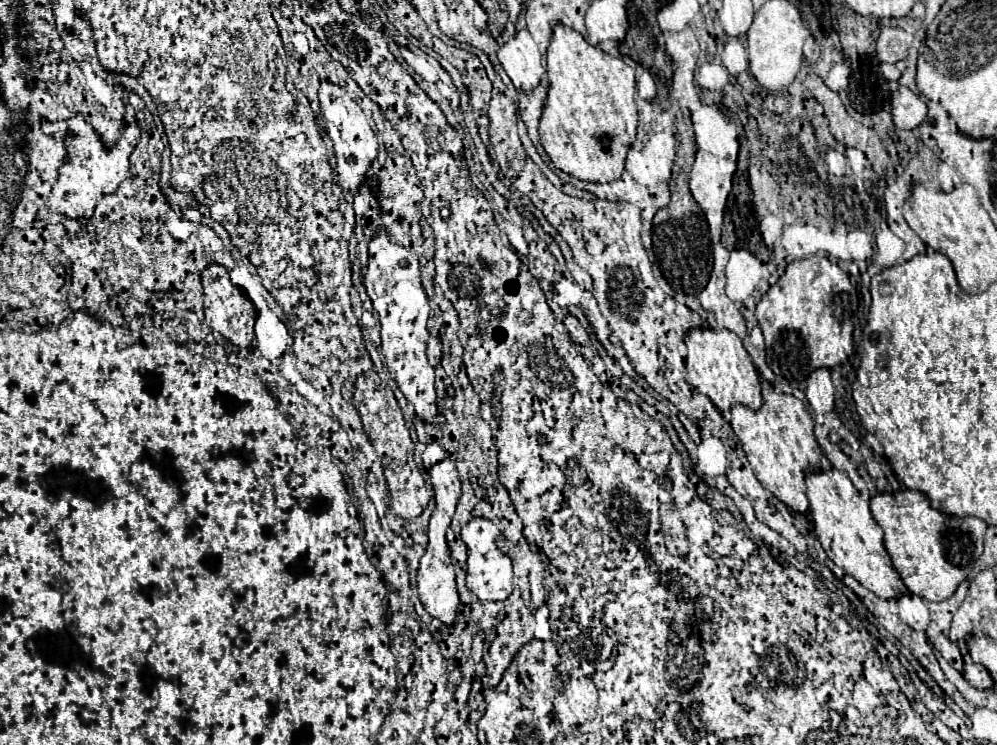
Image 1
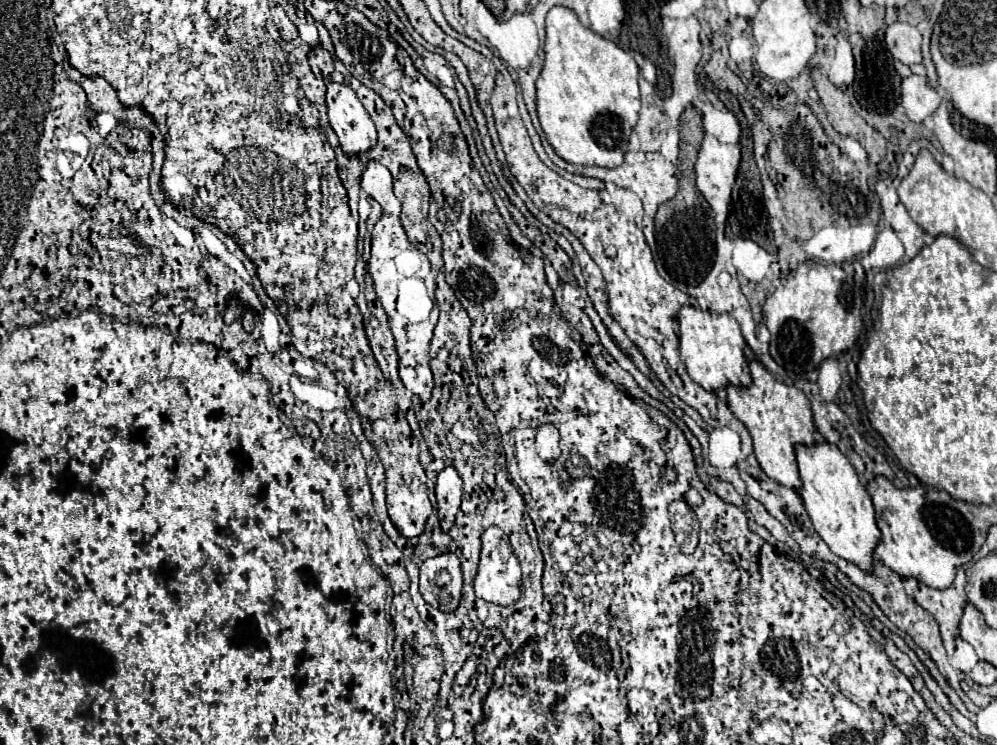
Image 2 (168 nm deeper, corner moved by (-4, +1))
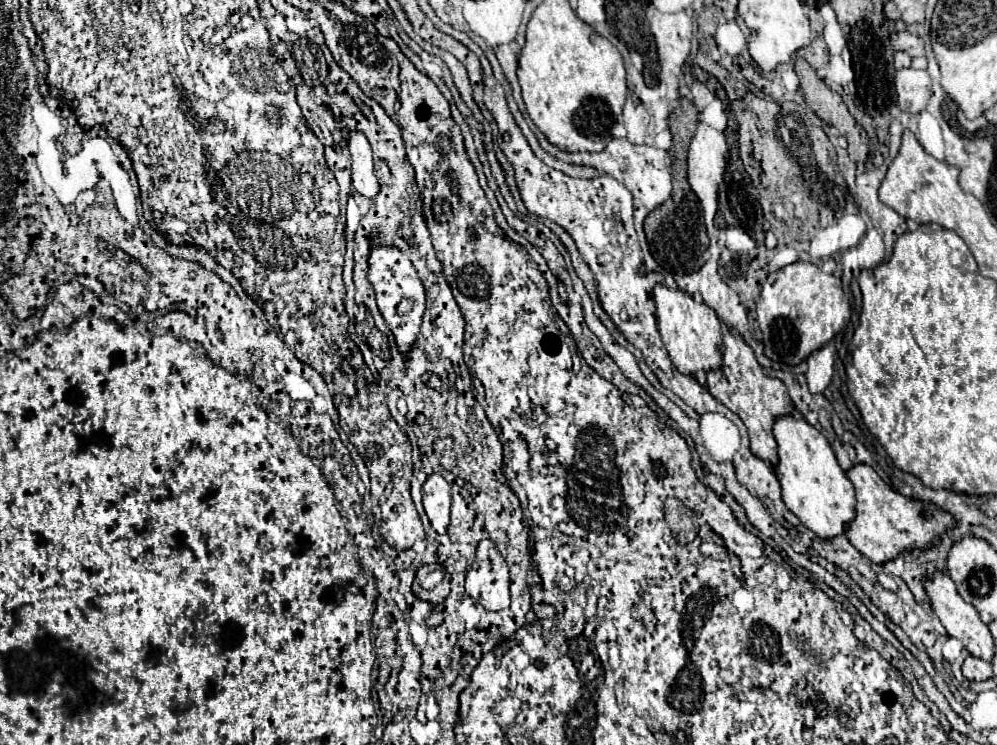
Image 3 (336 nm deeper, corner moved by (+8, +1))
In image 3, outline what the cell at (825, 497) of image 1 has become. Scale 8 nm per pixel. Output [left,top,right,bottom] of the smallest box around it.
[774,417,856,539]

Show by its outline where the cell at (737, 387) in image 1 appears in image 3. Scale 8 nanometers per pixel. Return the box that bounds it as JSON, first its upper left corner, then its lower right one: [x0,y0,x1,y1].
[654,285,724,375]

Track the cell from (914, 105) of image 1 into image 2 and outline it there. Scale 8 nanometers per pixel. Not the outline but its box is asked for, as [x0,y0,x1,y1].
[902,75,940,123]

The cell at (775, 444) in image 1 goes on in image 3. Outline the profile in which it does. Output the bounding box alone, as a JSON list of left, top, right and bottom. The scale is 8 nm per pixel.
[708,331,794,465]

